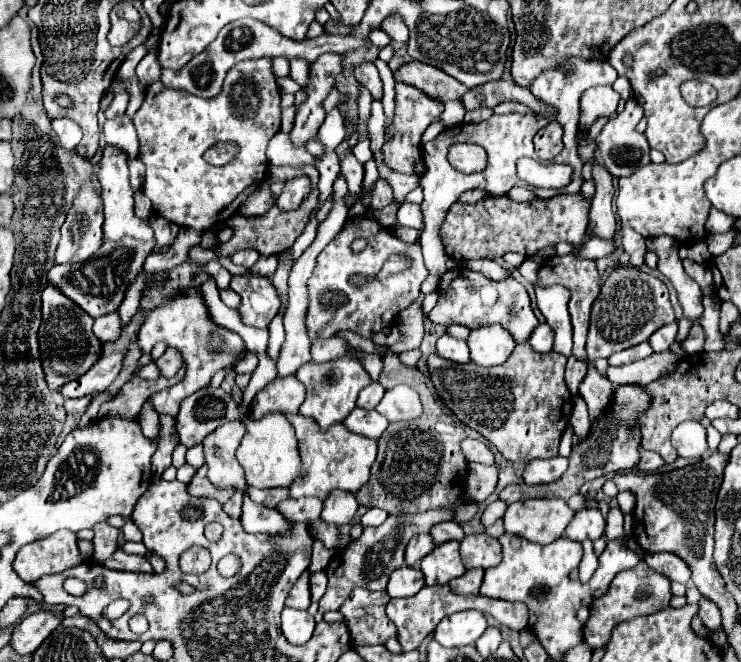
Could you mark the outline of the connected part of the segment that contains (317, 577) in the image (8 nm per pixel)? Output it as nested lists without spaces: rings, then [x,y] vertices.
[[[323,570],[311,574],[309,590],[311,590],[311,600],[313,602],[319,602],[321,600],[321,596],[325,594],[325,588],[327,588],[327,574]]]

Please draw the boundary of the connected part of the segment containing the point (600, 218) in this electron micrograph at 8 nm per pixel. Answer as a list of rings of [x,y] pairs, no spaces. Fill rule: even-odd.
[[[593,162],[593,178],[597,184],[597,192],[591,200],[589,234],[601,240],[611,240],[617,228],[617,220],[613,214],[613,176],[607,170],[603,170],[597,162]]]

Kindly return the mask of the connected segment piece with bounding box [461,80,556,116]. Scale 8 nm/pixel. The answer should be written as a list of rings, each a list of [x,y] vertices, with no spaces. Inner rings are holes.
[[[497,80],[497,82],[491,82],[487,86],[483,84],[483,88],[469,90],[461,98],[461,104],[465,110],[477,110],[477,108],[495,108],[503,100],[518,101],[535,113],[545,116],[553,115],[556,112],[554,108],[536,99],[527,88],[518,86],[515,82],[505,82],[505,80]]]

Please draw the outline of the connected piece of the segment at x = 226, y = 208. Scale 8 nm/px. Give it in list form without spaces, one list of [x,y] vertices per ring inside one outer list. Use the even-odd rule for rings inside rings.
[[[271,58],[255,60],[253,68],[231,68],[217,100],[151,84],[133,124],[139,134],[139,152],[147,166],[143,194],[153,202],[155,214],[197,230],[231,218],[265,180],[265,148],[281,128],[281,92],[271,70]],[[217,142],[237,144],[237,160],[223,168],[207,164],[203,154]]]

